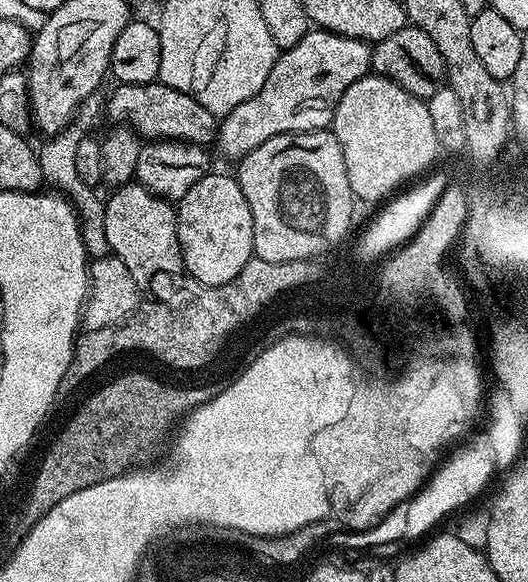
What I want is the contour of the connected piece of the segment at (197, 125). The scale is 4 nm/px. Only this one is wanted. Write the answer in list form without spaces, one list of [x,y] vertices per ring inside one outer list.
[[[158,82],[119,84],[105,104],[105,116],[119,126],[130,126],[140,137],[152,140],[183,140],[187,144],[210,145],[218,137],[220,121],[197,98]]]

